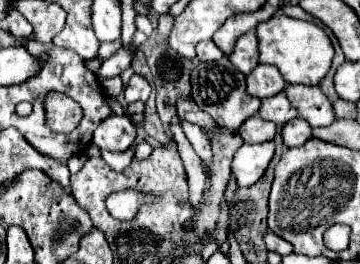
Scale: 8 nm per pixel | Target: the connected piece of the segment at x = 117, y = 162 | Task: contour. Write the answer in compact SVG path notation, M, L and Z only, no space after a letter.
M128 147L128 149L122 151L122 153L112 153L112 151L100 151L100 153L102 153L102 159L104 159L112 169L124 171L124 169L130 165L130 161L134 159L134 151L136 151L136 147Z

